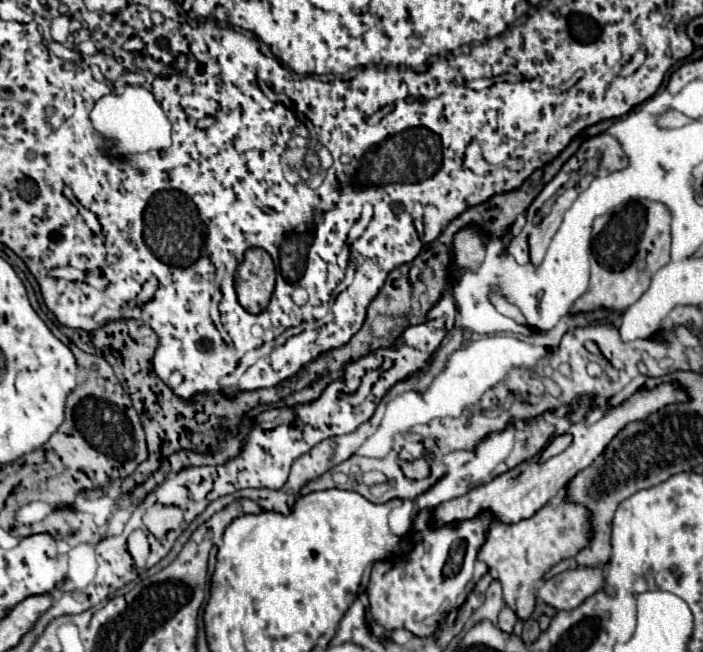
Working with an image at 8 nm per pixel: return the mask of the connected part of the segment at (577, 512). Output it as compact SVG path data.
M561 501L557 505L547 503L535 517L519 521L515 525L499 525L495 521L487 533L487 541L479 551L479 559L497 571L503 585L505 603L517 613L519 619L529 619L535 609L537 585L543 575L561 559L579 553L593 537L591 511L579 503Z

